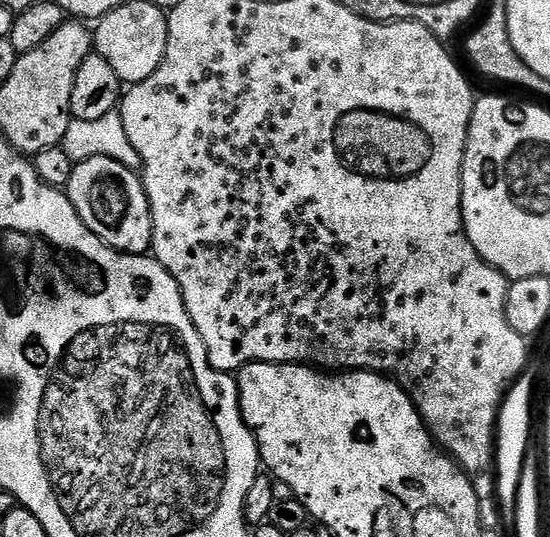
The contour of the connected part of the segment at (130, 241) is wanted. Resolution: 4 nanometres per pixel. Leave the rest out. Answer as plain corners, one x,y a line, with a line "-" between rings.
90,157
89,160
82,160
73,166
66,194
78,217
82,217
85,225
108,247
113,247
124,255
148,255
151,252
152,210
148,204
148,194
144,191
144,180
137,172
110,157

